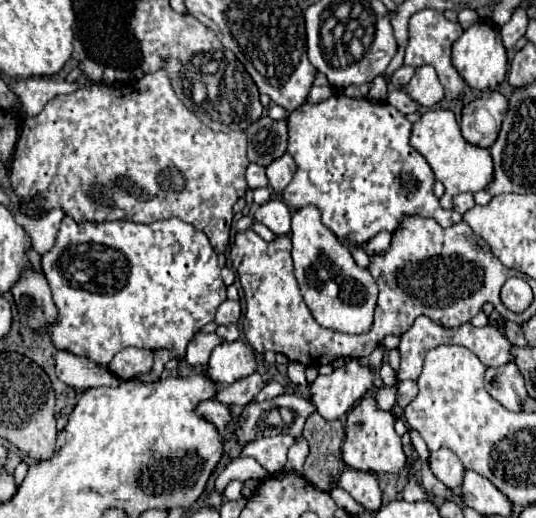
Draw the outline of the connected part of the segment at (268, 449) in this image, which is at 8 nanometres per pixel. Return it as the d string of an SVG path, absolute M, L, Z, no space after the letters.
M279 434L279 436L269 436L263 440L253 440L247 444L241 452L241 456L251 456L255 458L269 474L279 472L285 462L287 462L287 450L295 442L293 436L289 434Z

